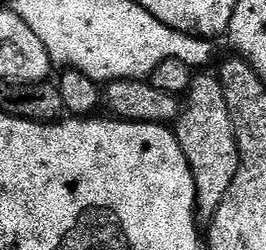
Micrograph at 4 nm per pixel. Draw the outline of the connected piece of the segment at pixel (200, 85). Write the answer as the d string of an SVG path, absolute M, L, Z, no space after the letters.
M197 73L188 85L172 129L191 168L191 177L194 178L197 213L201 217L210 218L227 193L238 160L233 147L224 144L234 140L231 108L225 100L219 79L206 73Z

